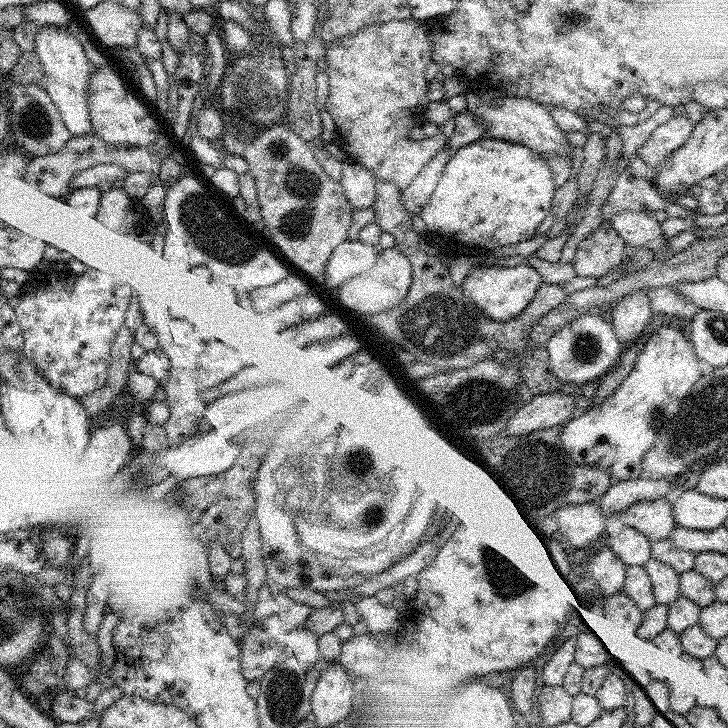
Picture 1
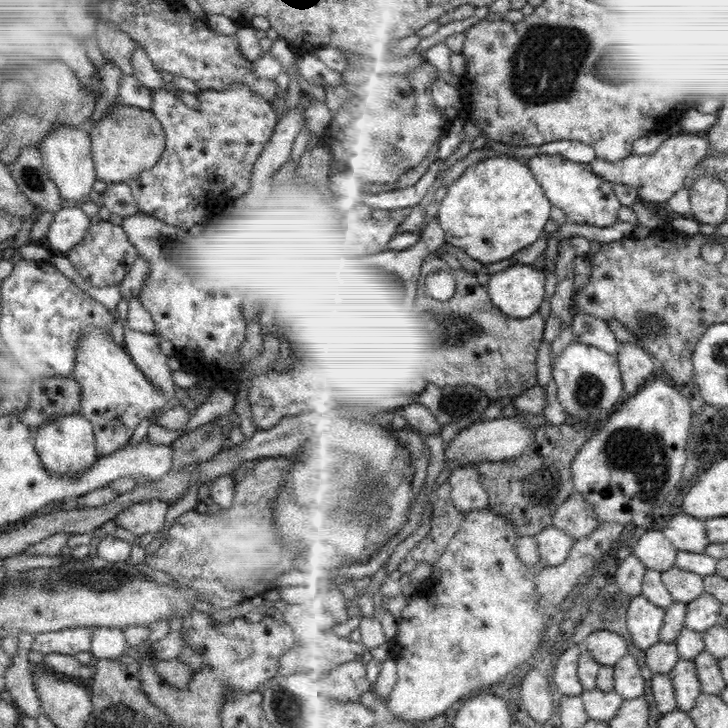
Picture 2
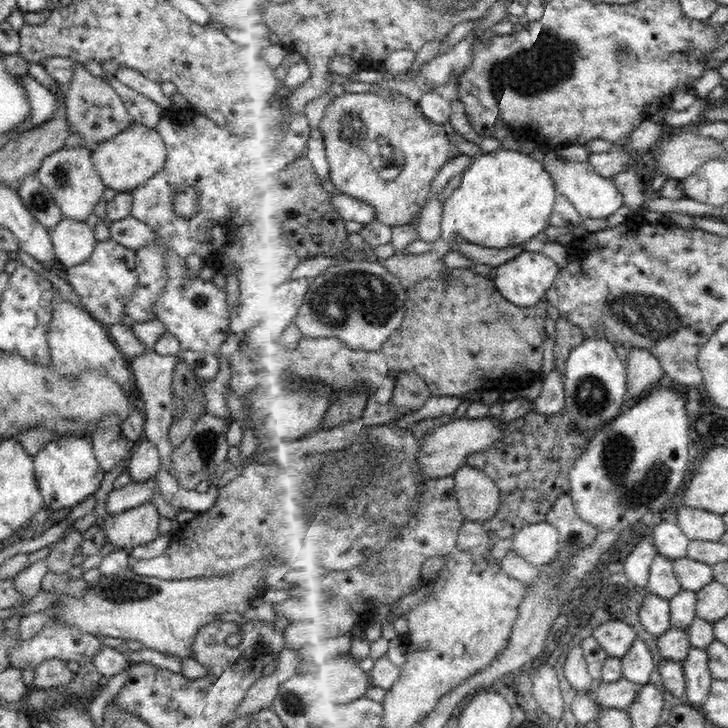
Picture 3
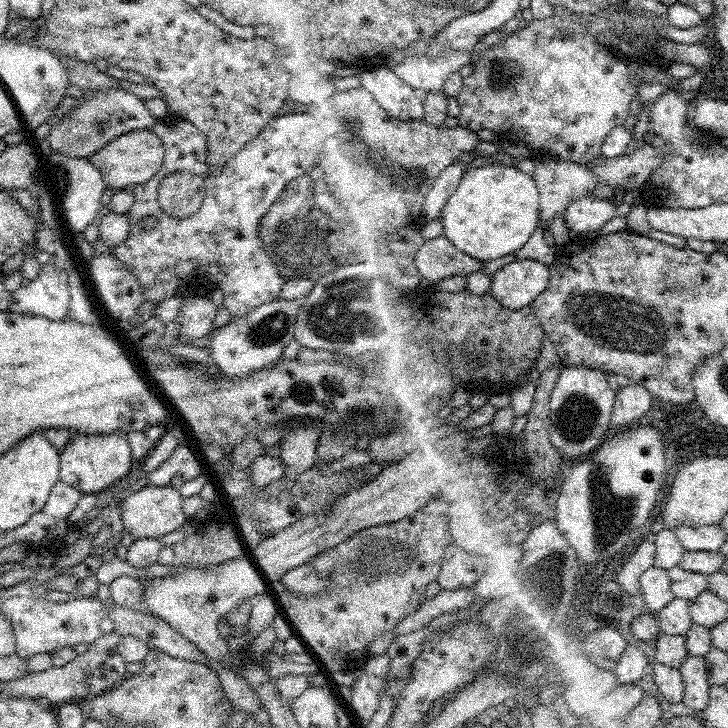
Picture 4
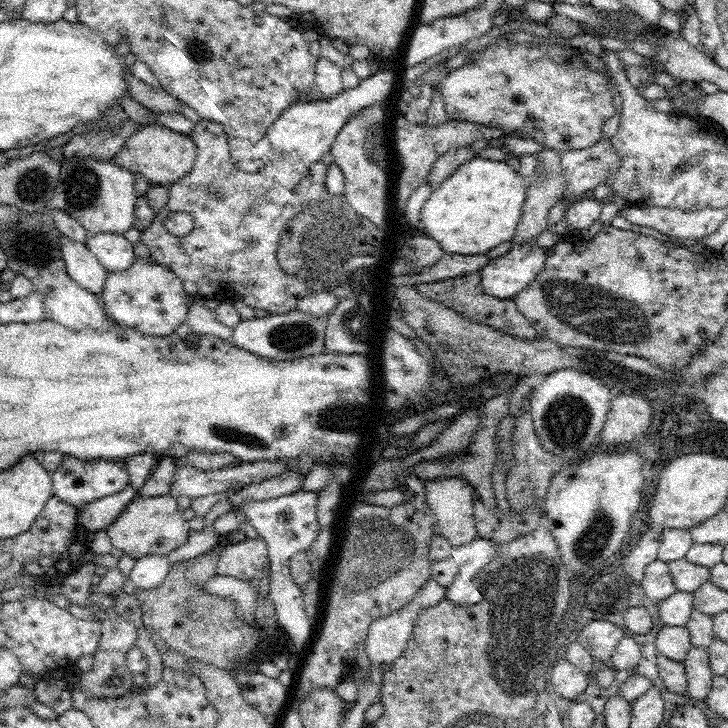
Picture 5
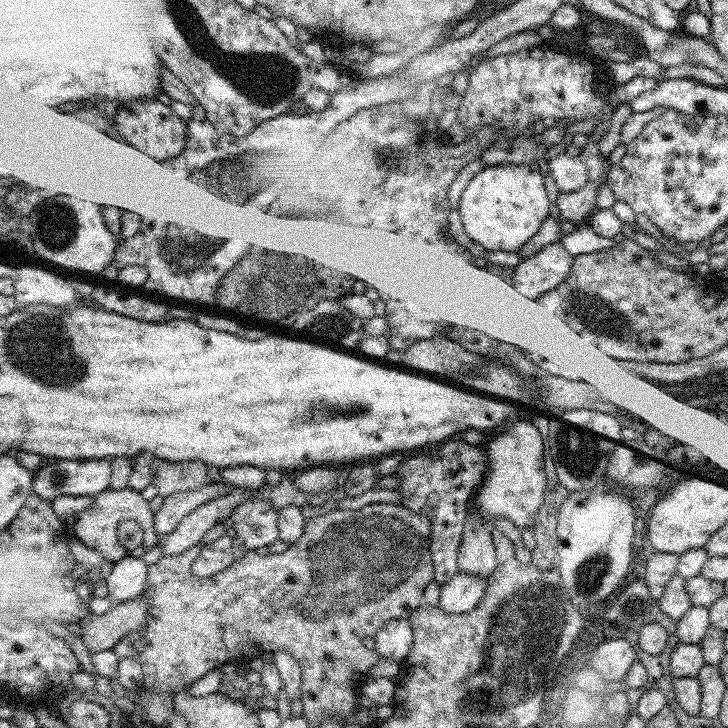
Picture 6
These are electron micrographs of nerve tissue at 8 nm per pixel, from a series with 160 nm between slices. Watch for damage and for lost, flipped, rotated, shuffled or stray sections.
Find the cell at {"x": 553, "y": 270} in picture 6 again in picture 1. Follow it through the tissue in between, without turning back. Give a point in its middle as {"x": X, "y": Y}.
{"x": 504, "y": 293}

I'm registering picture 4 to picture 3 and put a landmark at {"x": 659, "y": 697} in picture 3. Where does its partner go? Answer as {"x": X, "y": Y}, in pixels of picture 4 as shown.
{"x": 647, "y": 708}

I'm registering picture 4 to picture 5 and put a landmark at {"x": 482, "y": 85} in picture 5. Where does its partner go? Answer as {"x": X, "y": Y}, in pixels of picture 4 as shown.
{"x": 494, "y": 91}

